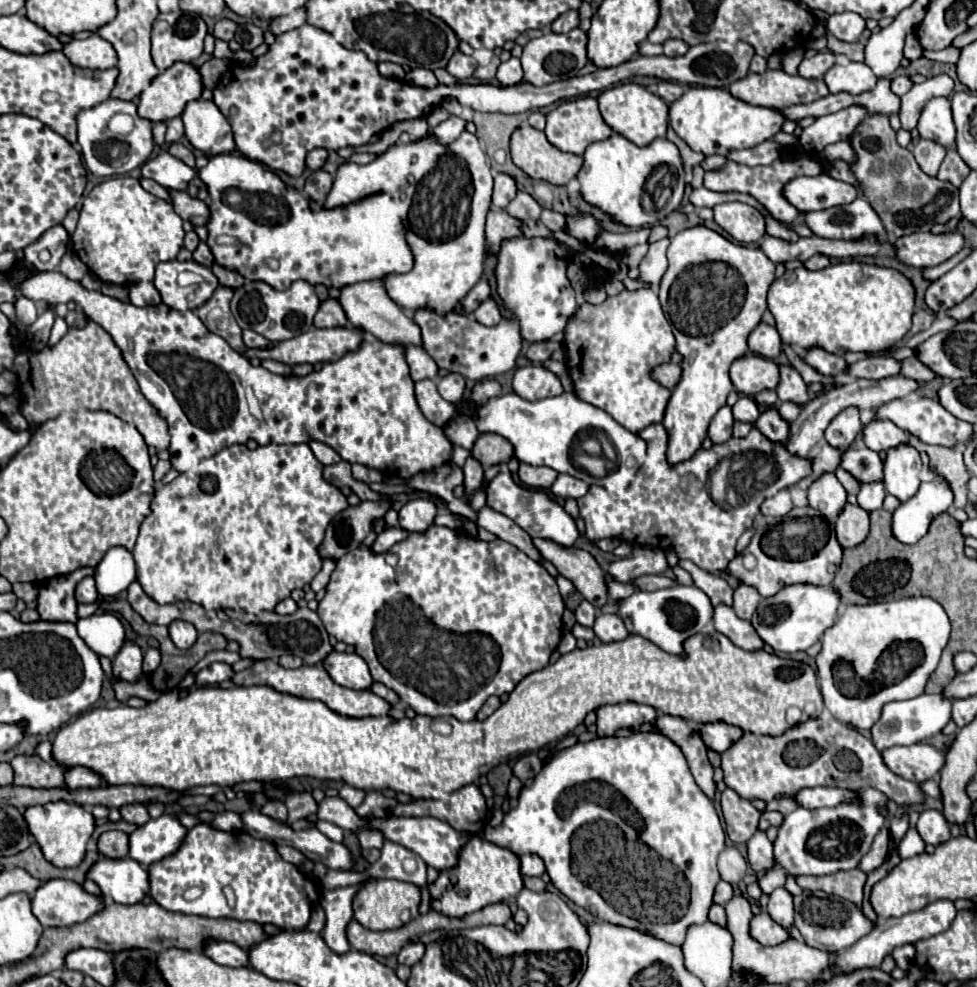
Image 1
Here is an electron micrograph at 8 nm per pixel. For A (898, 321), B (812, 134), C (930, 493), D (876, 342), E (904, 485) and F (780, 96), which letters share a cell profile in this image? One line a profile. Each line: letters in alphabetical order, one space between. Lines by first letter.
A D
B
C
E
F

